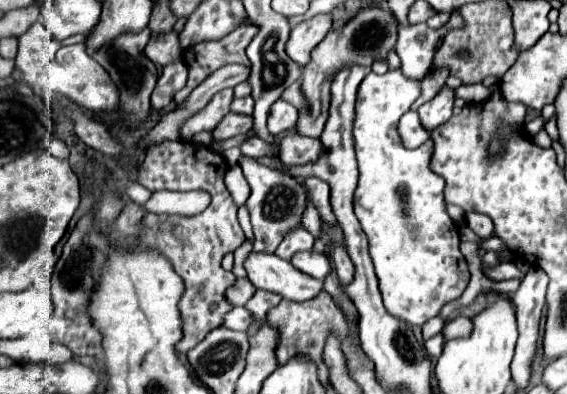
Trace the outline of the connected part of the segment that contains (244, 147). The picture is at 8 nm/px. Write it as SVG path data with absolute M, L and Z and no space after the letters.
M251 138L240 145L241 153L246 156L260 158L264 156L279 156L279 144L265 142L261 138Z

